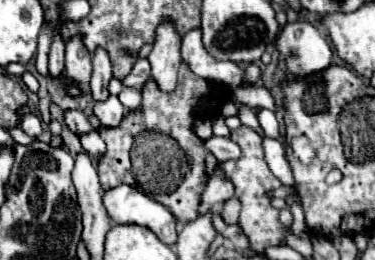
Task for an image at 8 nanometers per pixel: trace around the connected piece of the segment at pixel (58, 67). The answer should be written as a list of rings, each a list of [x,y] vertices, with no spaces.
[[[59,32],[53,34],[53,42],[51,42],[51,52],[49,52],[49,74],[51,78],[63,78],[63,70],[65,70],[65,42],[61,40]]]

